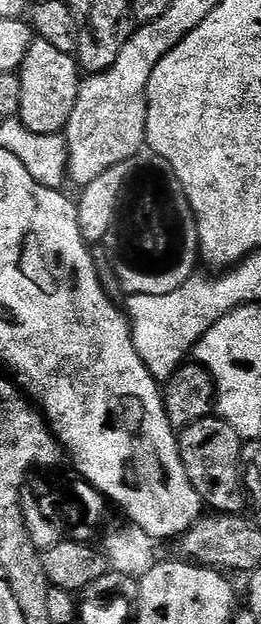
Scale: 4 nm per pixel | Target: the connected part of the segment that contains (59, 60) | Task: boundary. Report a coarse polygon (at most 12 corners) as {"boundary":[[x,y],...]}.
{"boundary":[[35,40],[21,122],[62,134],[84,81],[75,55]]}

